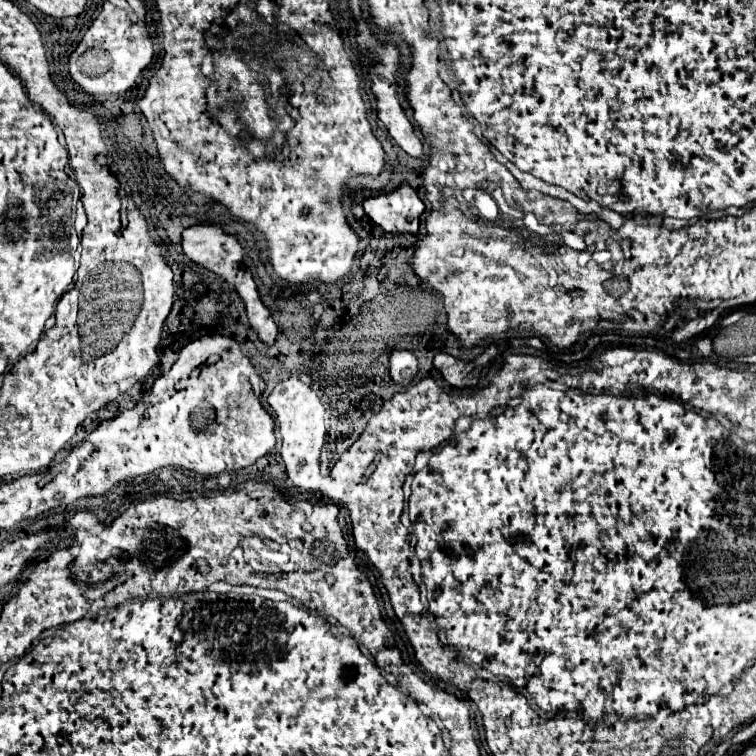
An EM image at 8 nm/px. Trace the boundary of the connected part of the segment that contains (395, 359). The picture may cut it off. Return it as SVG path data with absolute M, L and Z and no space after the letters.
M409 350L391 352L391 378L403 386L409 386L417 374L417 358Z

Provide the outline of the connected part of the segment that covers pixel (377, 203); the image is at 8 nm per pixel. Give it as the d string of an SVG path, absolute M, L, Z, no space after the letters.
M401 184L389 194L381 192L373 198L363 200L363 210L385 232L417 234L419 216L423 214L425 204L409 184Z

